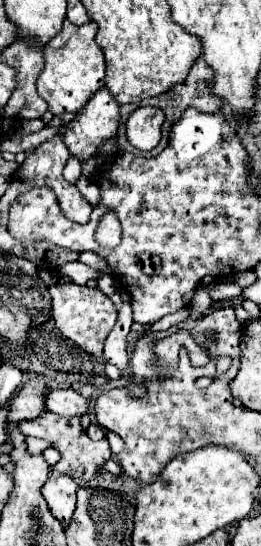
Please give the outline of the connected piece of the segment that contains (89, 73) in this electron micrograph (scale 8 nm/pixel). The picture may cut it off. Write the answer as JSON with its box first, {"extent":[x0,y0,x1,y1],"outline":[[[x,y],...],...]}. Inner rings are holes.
{"extent":[38,19,106,115],"outline":[[[68,19],[64,21],[62,31],[52,37],[44,47],[44,71],[38,77],[38,95],[48,103],[48,111],[52,115],[62,113],[78,113],[88,99],[104,85],[106,63],[104,53],[94,41],[96,23],[90,21],[86,25],[72,25]]]}

